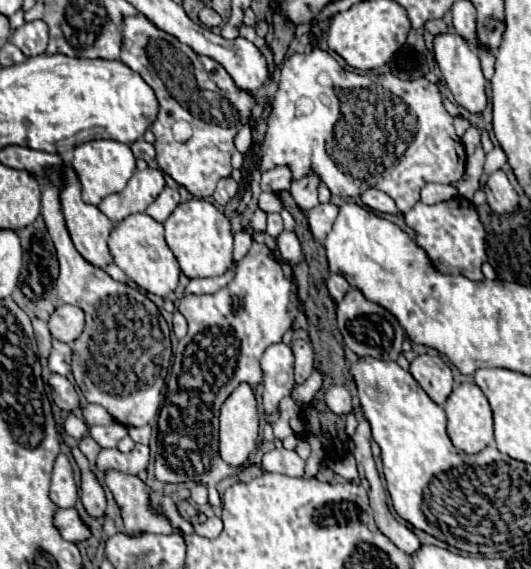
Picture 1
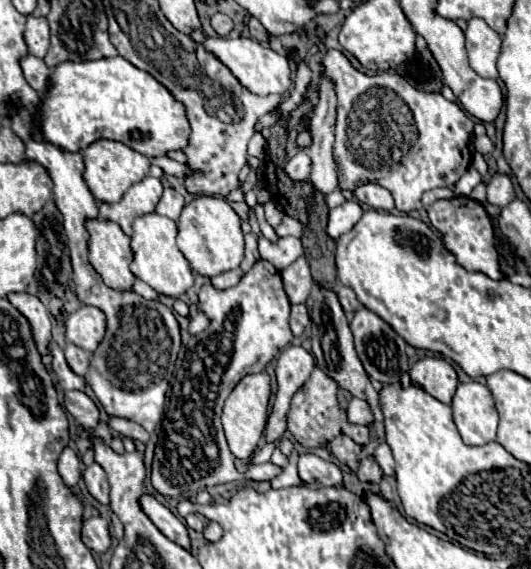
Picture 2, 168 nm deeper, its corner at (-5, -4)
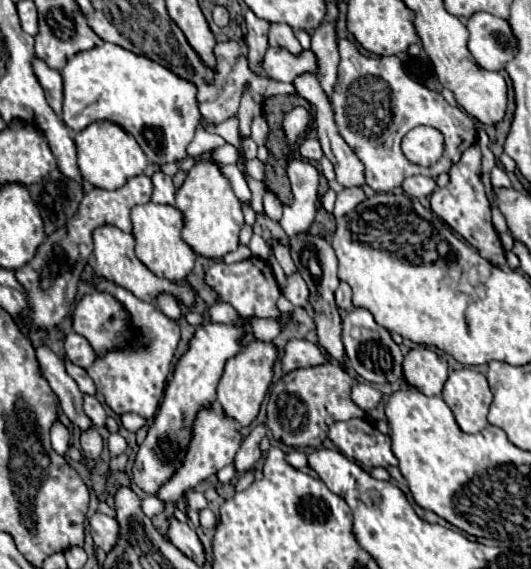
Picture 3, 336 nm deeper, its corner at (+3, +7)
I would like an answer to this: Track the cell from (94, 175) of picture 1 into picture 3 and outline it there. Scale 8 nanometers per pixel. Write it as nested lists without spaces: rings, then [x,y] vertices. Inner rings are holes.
[[[99,120],[89,124],[85,130],[73,136],[73,142],[77,146],[77,164],[83,180],[87,180],[97,188],[105,190],[121,188],[129,178],[143,174],[143,170],[149,164],[137,140],[131,134],[127,134],[121,126],[109,120]]]

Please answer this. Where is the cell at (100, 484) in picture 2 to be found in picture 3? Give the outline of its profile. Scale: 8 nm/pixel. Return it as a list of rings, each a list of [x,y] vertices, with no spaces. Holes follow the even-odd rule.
[[[91,426],[87,432],[81,432],[81,448],[83,448],[83,454],[91,460],[99,460],[99,454],[103,450],[103,440],[97,432],[95,426]]]

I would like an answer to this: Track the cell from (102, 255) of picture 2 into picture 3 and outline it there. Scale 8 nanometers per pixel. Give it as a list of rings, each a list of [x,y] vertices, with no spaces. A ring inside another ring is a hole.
[[[101,226],[93,232],[93,240],[95,240],[95,254],[93,254],[95,256],[95,270],[105,280],[111,280],[113,284],[119,284],[121,288],[127,288],[129,292],[133,292],[135,296],[139,296],[141,300],[147,300],[151,304],[155,304],[161,294],[169,294],[187,308],[195,306],[195,300],[197,300],[195,288],[191,288],[189,284],[163,280],[163,278],[155,276],[151,270],[147,270],[147,266],[133,252],[133,248],[135,248],[133,234],[125,234],[115,226]]]

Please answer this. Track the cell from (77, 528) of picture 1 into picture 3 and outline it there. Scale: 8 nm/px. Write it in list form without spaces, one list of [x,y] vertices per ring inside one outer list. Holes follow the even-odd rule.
[[[95,512],[93,518],[89,520],[91,524],[91,536],[95,540],[95,544],[105,550],[111,552],[111,548],[115,546],[115,540],[119,538],[119,524],[115,518],[109,518],[101,512]]]

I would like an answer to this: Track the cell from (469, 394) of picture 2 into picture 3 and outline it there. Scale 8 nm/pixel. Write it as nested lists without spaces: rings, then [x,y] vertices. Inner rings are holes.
[[[471,368],[453,370],[443,386],[443,400],[453,410],[455,420],[463,432],[475,434],[483,430],[491,404],[491,390],[487,378]]]

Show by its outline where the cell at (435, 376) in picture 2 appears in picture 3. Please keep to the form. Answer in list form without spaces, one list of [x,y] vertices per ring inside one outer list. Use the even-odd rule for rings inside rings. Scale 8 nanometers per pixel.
[[[417,346],[405,356],[403,374],[425,396],[437,396],[447,380],[447,360],[425,346]]]

